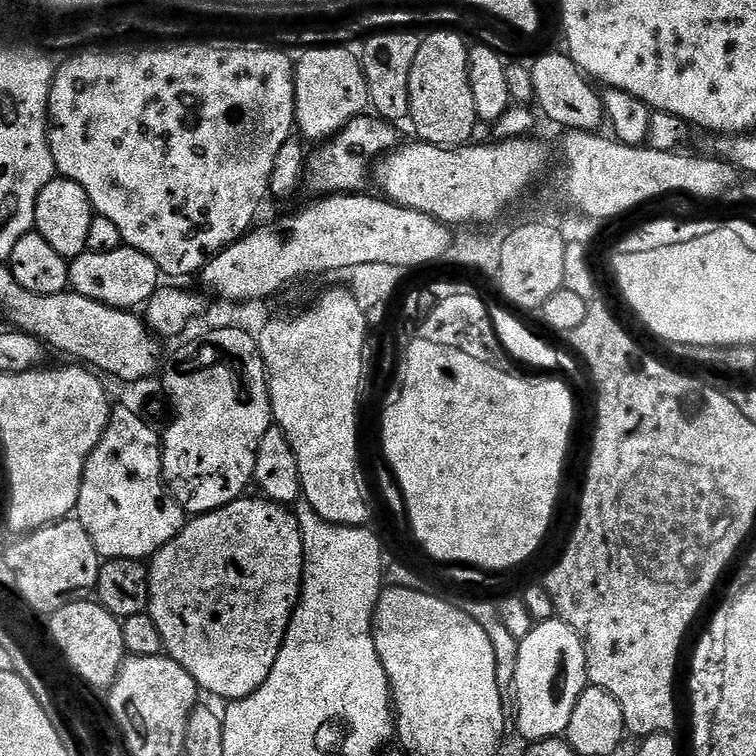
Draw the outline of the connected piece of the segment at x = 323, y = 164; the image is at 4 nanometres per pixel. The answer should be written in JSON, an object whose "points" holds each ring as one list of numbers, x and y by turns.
{"points":[[361,114,336,133,331,140,323,141,311,149,304,165,303,179,312,194,356,194,364,183,369,183,374,161,397,147,396,132,391,123,368,114]]}

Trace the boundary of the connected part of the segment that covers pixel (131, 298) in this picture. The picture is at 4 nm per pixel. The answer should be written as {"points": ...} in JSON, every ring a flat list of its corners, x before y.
{"points":[[122,246,118,250,110,250,110,254,94,254,93,252,84,252,80,256,70,261,68,266,68,283,71,291,82,294,94,302,102,302,111,308,122,308,125,310,136,310,147,305,149,298,156,293,157,288,162,284,162,273,159,266,154,262,154,258,146,258,133,248]]}

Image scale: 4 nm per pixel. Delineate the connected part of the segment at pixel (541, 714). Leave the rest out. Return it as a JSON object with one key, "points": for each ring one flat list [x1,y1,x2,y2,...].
{"points":[[559,618,544,620,540,625,529,627,528,633,519,641,517,652,516,686,518,692,516,732,525,736,525,741,555,740,563,737,570,726,570,714,578,698,589,687,588,663,582,637,566,621]]}

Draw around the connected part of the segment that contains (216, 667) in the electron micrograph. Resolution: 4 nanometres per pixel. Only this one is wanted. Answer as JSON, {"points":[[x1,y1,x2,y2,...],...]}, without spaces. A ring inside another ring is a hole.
{"points":[[241,498,222,506,213,512,206,512,189,519,184,525,184,529,175,536,166,546,162,546,151,557,150,567,148,568,148,610,147,615,152,621,152,625,158,630,163,651,171,656,186,674,194,678,197,689,209,692,212,696,221,696,224,702,241,700,262,682,266,682,266,674,274,670,274,658,278,658,278,650,286,638,286,630,292,621,292,615,296,609,296,603,300,601,300,588,304,584,304,543,300,533,300,523,295,511,291,507,275,504,272,500,257,498,248,500]]}

